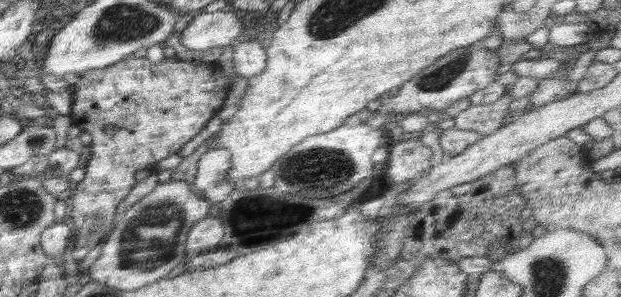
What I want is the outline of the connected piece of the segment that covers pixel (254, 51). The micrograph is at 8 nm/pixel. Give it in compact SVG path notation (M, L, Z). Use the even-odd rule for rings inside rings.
M261 38L253 41L239 43L233 50L233 69L240 75L240 80L250 79L260 75L266 66L266 50L263 48Z

